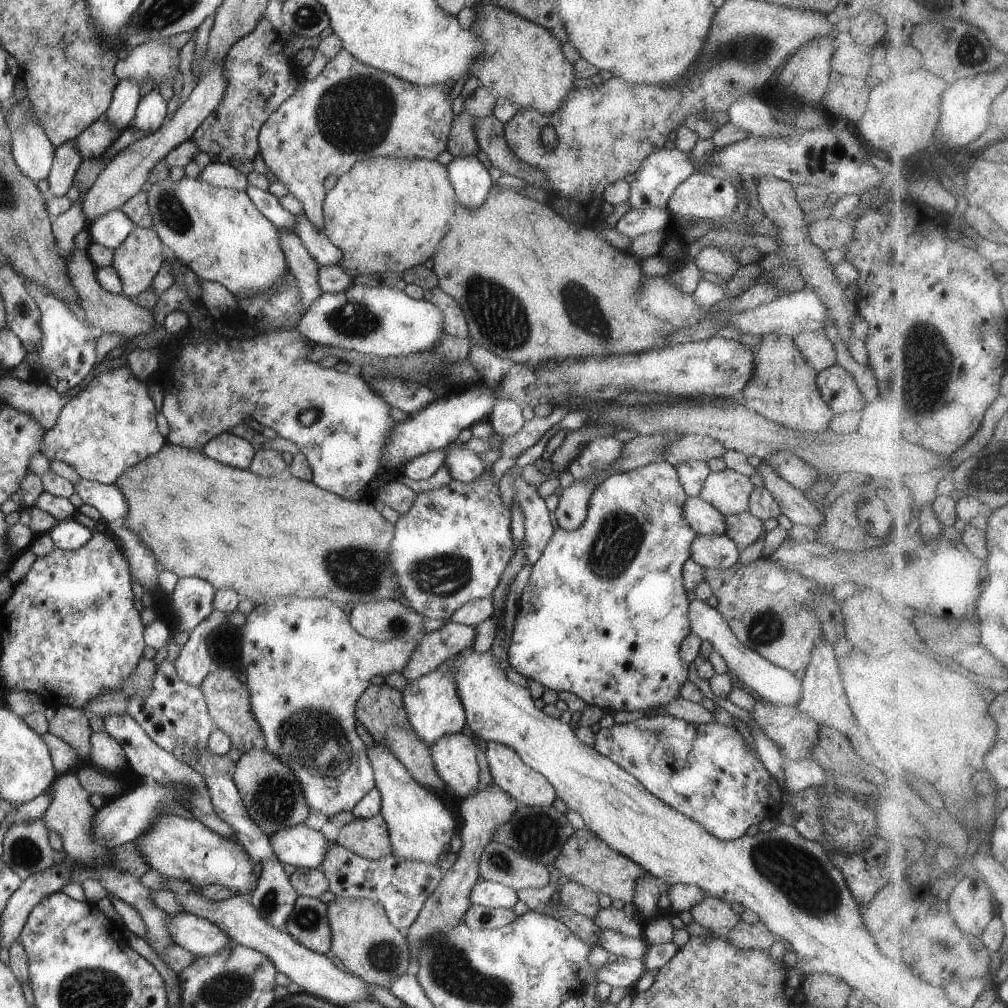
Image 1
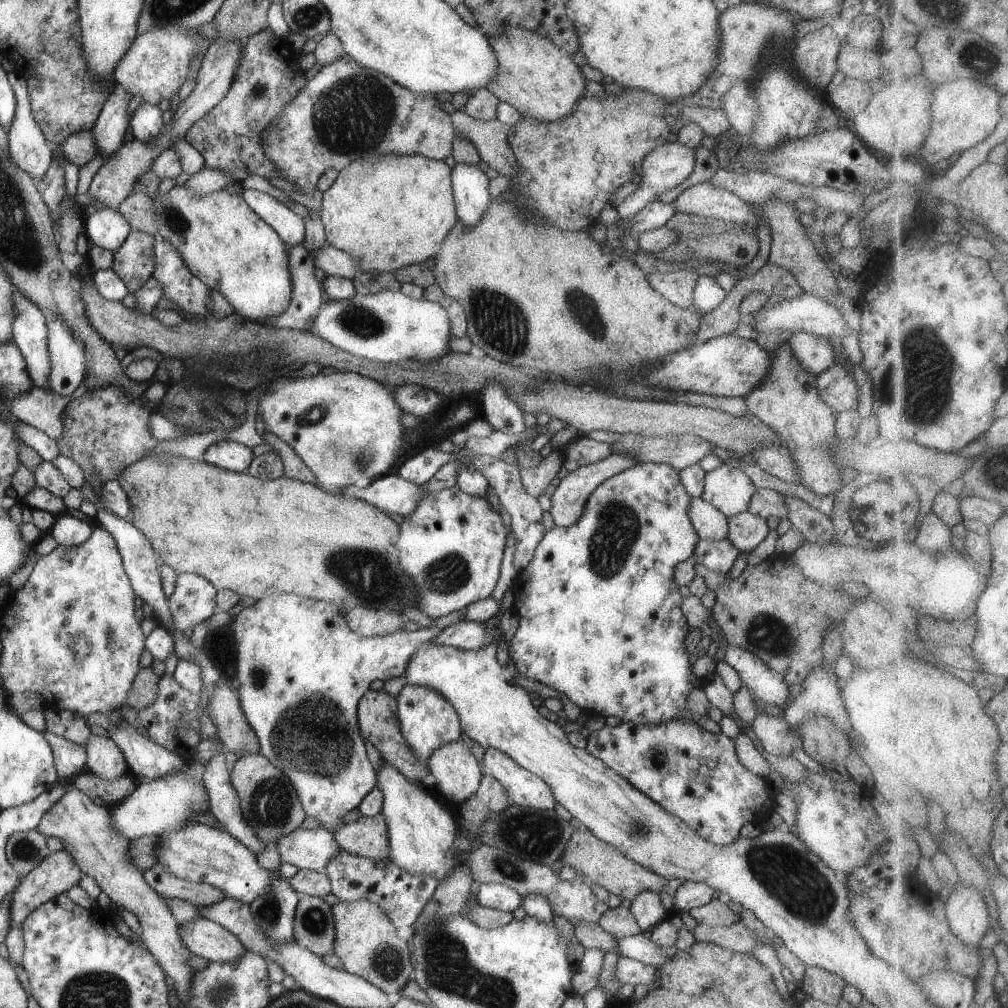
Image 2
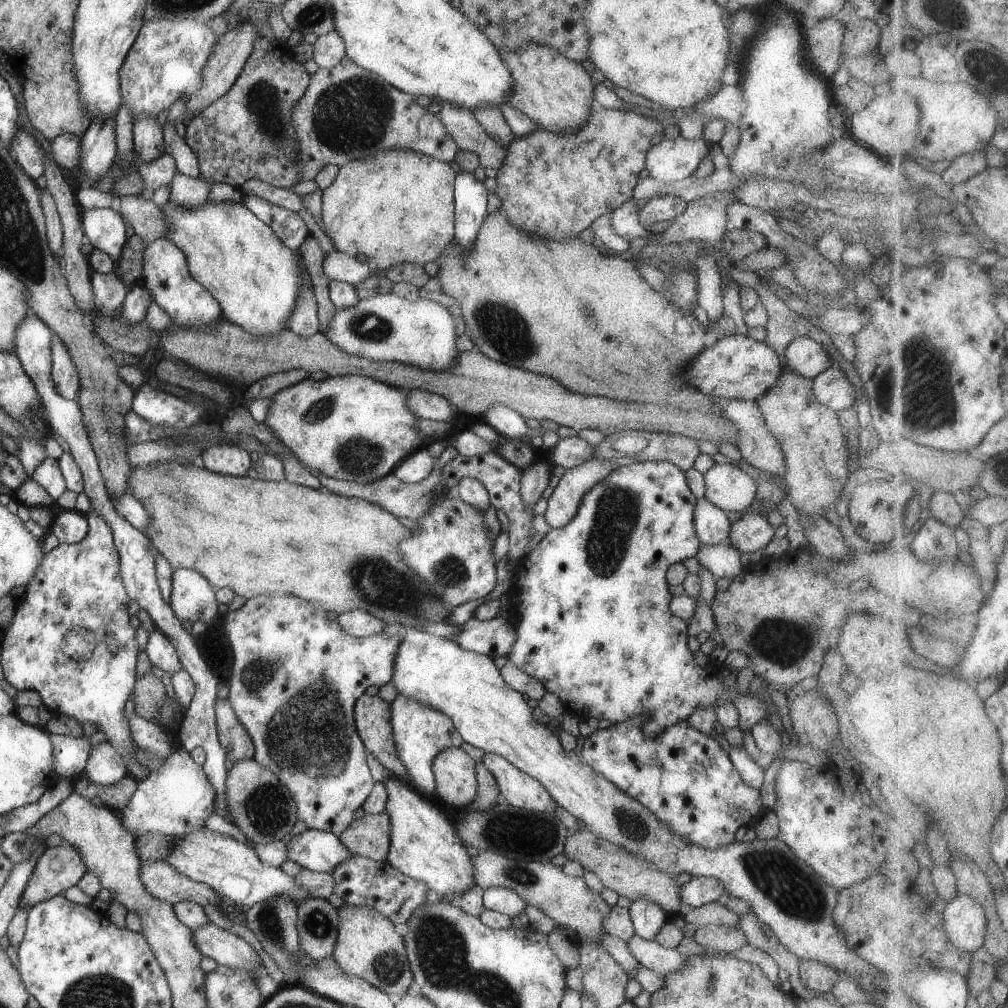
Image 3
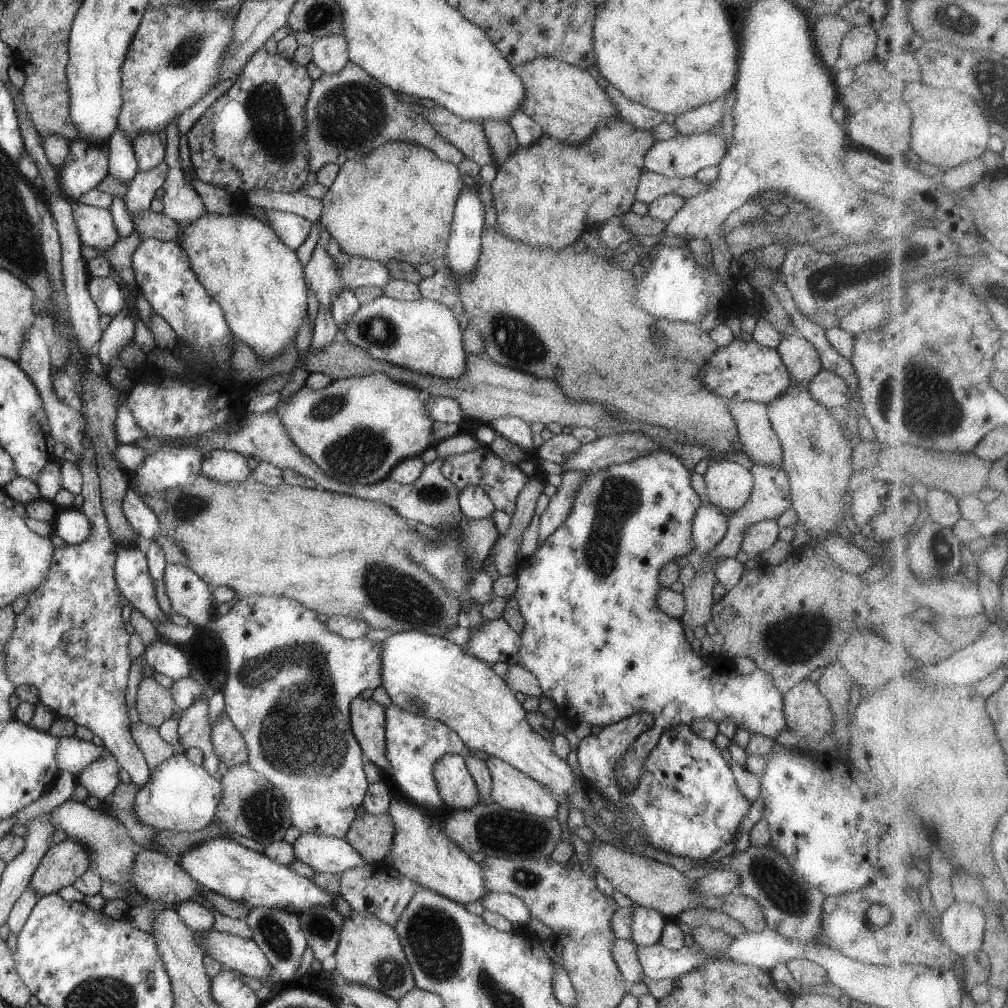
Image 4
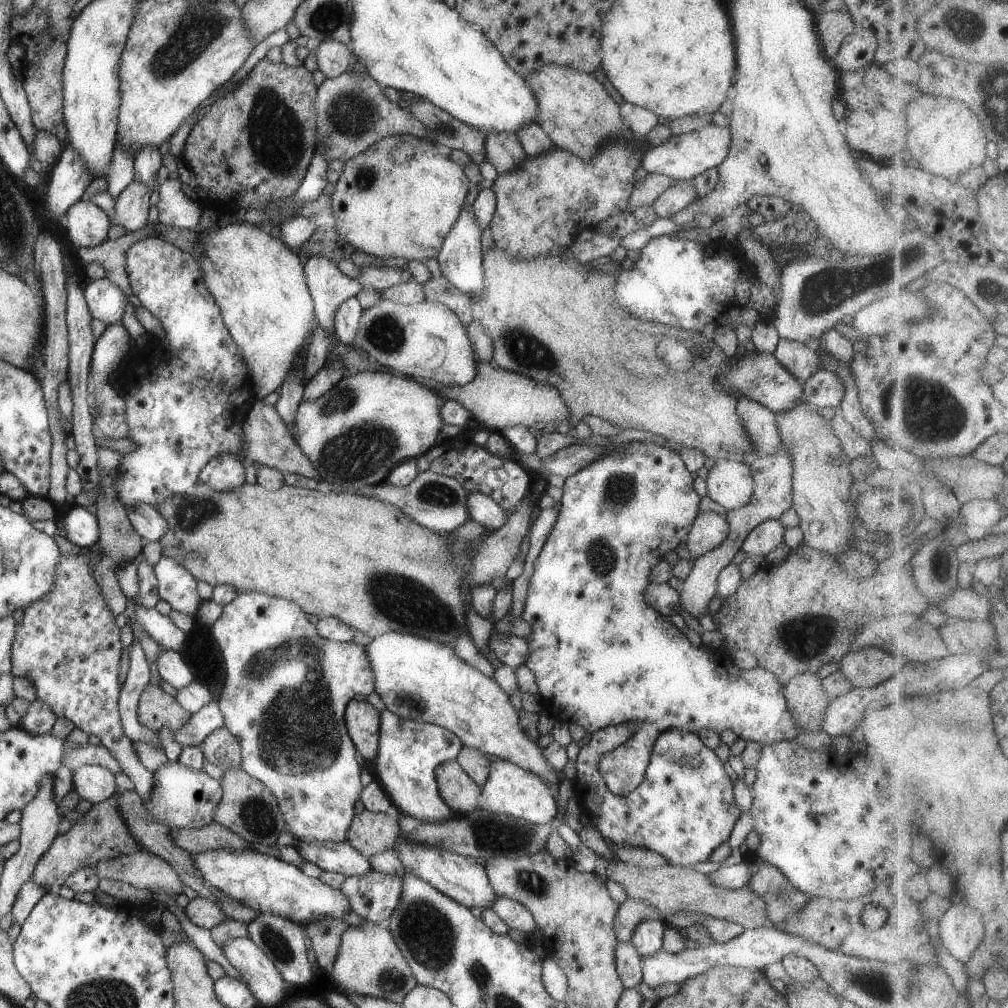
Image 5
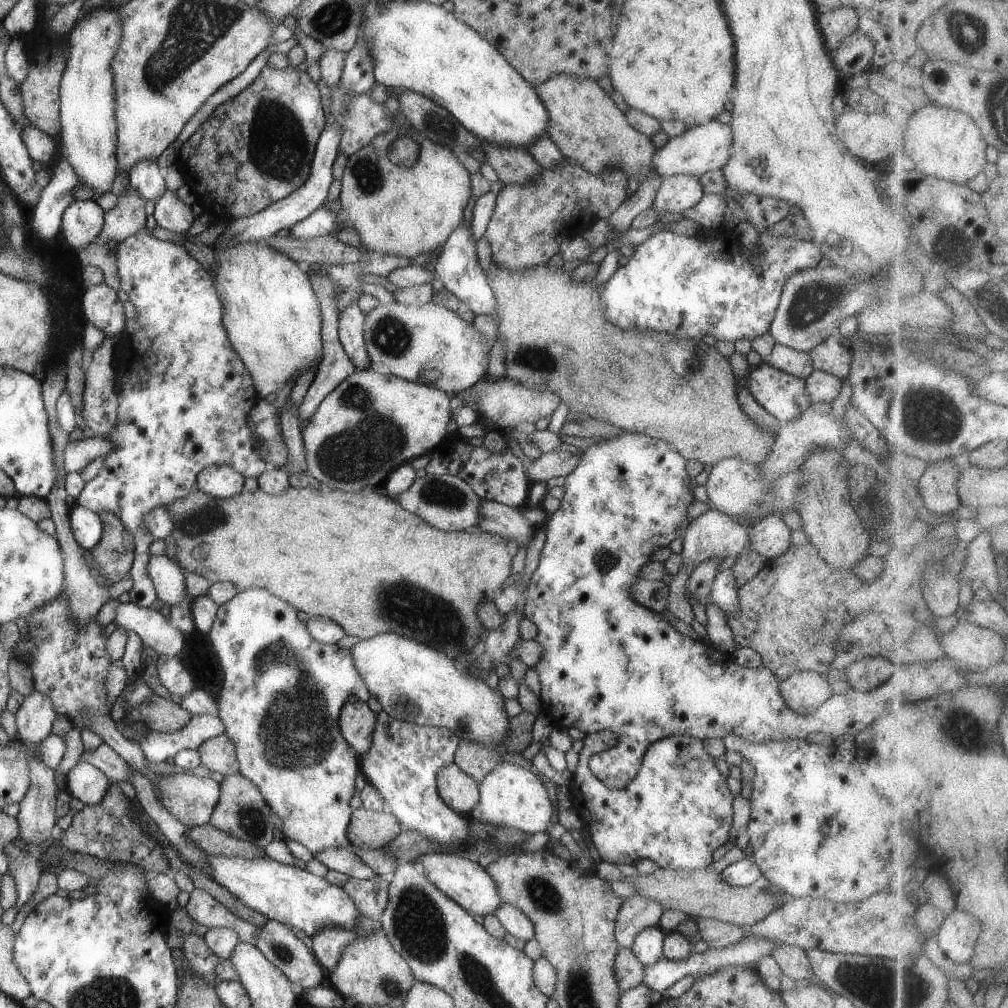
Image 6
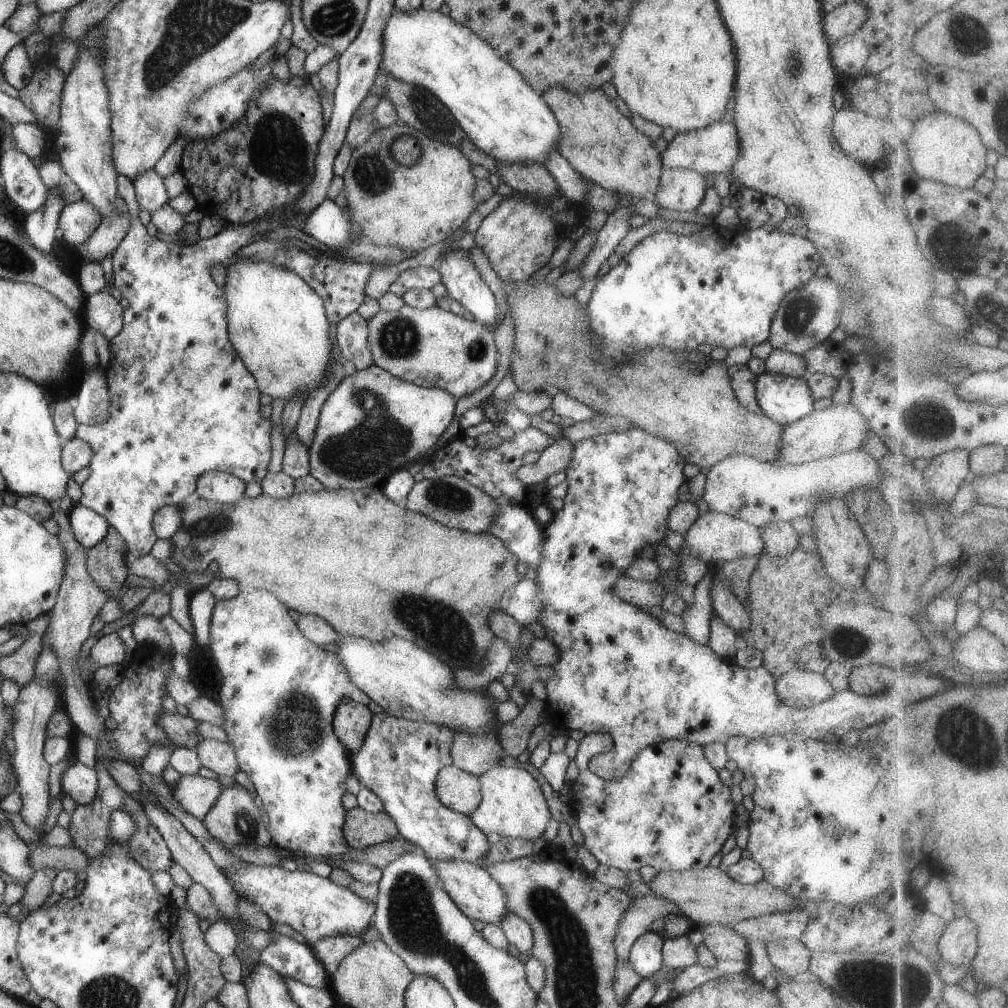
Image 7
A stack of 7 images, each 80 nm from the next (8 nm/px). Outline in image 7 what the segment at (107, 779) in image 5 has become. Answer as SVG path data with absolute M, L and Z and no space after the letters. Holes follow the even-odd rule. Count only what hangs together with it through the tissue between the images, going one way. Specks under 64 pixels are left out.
M75 760L62 775L62 794L71 796L78 805L90 804L99 787L99 776L95 767Z

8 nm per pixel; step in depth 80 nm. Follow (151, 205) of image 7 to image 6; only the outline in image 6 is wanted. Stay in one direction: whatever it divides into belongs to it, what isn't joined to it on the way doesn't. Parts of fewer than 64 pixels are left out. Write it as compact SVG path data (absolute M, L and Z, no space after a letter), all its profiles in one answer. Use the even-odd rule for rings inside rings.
M154 159L137 162L129 170L129 184L139 192L146 202L148 200L157 201L157 198L162 196L167 189L164 177L163 170L158 167L158 163Z

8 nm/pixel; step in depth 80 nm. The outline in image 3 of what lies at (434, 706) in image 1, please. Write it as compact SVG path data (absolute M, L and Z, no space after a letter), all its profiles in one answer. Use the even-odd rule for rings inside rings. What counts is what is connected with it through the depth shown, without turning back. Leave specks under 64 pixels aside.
M397 696L390 706L392 736L396 742L398 758L404 762L408 774L405 781L412 786L418 794L431 795L436 790L436 782L432 769L434 758L444 752L446 748L462 748L463 740L452 724L452 720L428 704L420 704L414 698Z

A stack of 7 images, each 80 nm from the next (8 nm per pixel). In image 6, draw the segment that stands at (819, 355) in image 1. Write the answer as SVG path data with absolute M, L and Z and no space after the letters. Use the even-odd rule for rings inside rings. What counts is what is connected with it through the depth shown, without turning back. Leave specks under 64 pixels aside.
M780 343L774 345L766 363L775 366L779 371L804 380L815 370L809 352L799 351Z

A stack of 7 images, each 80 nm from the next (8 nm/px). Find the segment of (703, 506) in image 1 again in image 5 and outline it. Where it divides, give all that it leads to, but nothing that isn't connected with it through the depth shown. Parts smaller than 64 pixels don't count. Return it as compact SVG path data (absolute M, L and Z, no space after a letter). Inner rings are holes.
M699 512L691 524L687 548L694 558L704 556L722 544L729 533L725 515L715 512Z

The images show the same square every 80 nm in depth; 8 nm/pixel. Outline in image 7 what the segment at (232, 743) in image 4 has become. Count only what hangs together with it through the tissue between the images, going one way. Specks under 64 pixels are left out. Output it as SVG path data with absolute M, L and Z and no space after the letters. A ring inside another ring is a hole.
M202 739L196 746L201 766L233 778L239 770L239 764L234 747L226 741Z

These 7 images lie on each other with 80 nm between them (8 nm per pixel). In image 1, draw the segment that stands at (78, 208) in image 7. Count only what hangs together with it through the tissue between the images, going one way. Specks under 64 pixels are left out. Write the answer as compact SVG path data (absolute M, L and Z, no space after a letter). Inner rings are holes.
M121 209L110 210L87 224L90 242L114 251L134 231L135 225Z

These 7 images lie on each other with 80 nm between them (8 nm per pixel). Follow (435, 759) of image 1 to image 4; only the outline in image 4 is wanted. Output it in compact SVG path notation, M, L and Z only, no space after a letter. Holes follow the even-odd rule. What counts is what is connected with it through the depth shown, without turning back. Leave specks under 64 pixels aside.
M465 753L442 756L433 767L433 776L438 793L445 806L457 811L466 811L480 803L476 782L472 779Z

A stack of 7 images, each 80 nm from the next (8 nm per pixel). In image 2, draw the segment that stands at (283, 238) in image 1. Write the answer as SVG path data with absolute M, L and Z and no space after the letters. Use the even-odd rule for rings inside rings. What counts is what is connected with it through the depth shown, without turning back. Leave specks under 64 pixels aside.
M302 244L288 247L290 274L294 286L290 306L284 314L270 318L268 327L307 331L322 305L322 288L316 278L316 266Z

